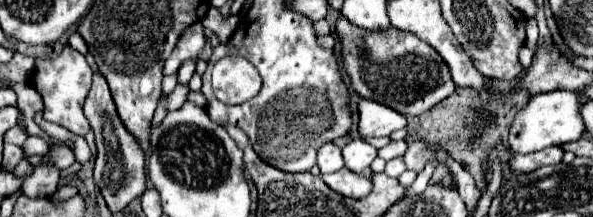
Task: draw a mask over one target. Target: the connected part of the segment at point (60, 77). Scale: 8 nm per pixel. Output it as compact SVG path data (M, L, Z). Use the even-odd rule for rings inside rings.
M64 46L64 50L56 58L48 60L36 60L34 72L32 72L32 88L38 92L44 92L44 120L56 122L60 126L72 126L74 134L84 136L90 130L90 124L82 112L82 104L90 92L92 84L92 70L86 62L86 58L74 50L72 46Z

